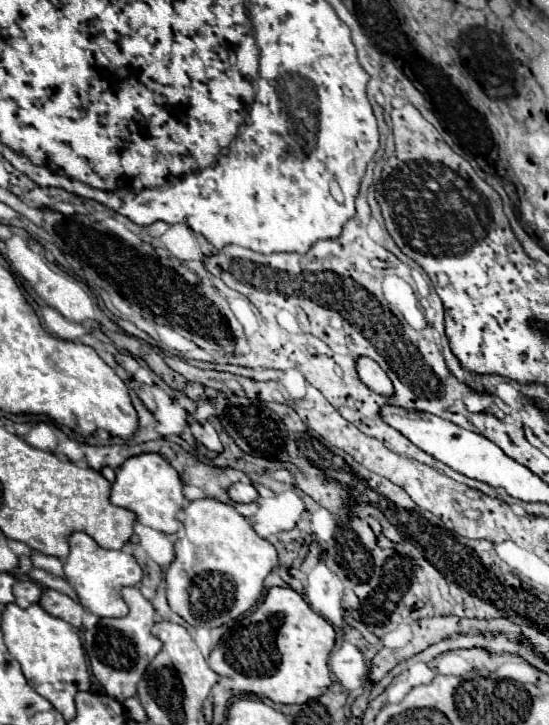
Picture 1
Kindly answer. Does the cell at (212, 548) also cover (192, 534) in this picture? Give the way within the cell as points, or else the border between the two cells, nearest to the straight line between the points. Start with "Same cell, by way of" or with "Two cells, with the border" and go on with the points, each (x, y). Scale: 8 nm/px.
Same cell, by way of (202, 540)

